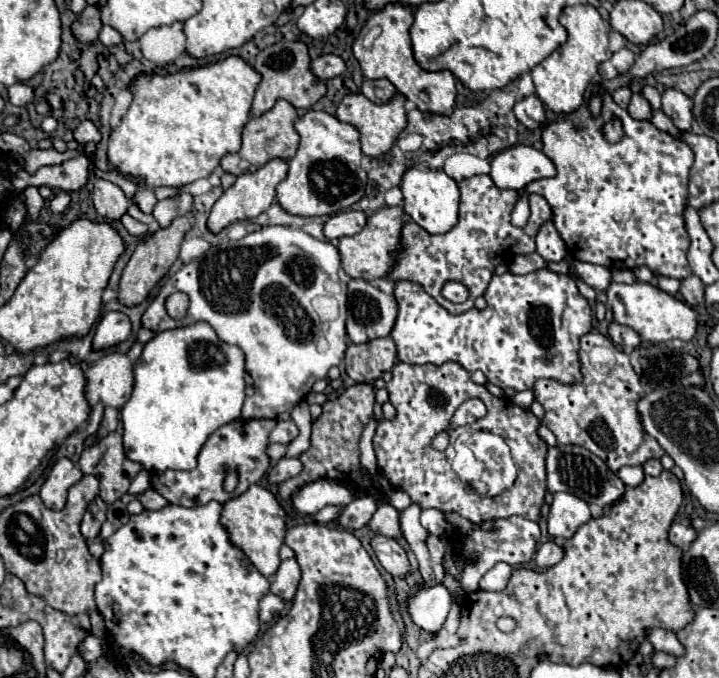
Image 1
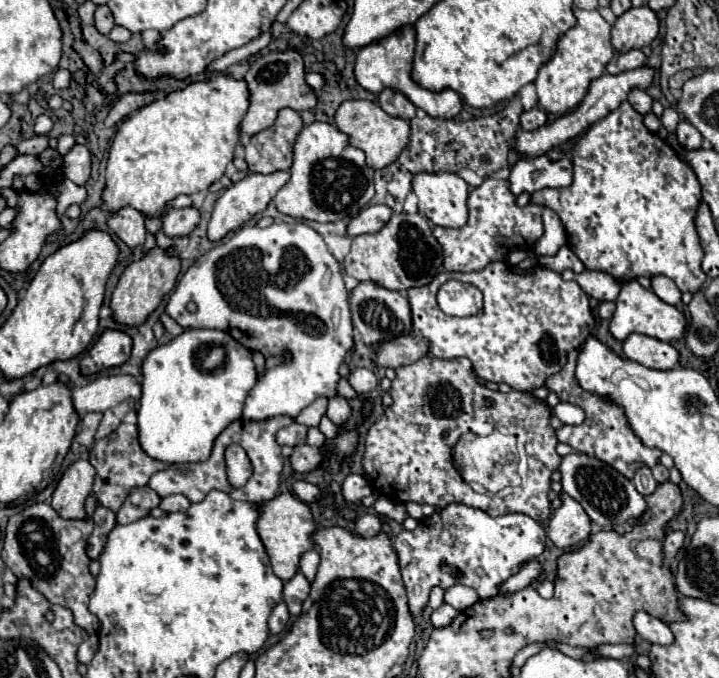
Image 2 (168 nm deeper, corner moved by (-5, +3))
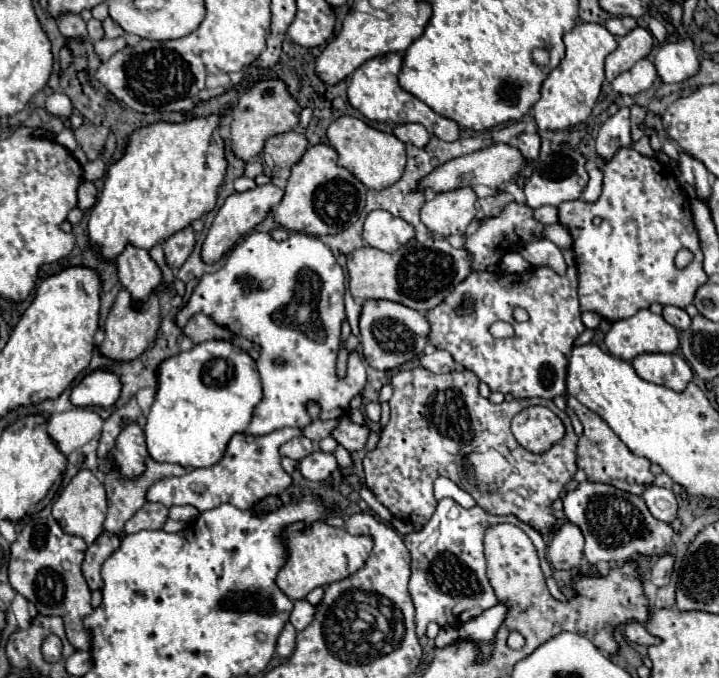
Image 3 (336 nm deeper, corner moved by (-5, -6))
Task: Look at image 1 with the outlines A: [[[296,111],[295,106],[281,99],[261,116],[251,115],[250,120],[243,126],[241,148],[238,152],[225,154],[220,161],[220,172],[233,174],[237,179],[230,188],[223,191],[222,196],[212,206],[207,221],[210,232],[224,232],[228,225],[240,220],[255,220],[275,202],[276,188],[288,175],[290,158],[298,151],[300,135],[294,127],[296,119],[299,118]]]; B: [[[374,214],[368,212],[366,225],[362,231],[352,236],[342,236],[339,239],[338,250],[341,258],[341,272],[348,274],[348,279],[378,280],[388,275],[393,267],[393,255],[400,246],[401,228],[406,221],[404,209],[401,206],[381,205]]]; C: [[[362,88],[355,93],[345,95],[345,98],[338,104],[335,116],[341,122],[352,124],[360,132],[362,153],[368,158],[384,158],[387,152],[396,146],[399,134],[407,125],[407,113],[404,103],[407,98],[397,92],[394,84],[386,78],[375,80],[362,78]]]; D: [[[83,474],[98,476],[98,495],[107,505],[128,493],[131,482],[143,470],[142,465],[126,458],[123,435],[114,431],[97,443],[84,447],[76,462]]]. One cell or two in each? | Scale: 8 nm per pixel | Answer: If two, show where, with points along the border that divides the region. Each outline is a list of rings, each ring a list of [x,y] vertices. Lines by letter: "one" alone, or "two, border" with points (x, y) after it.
A: two, border (288, 161), (281, 157), (274, 157), (254, 171), (248, 171), (236, 176)
B: one
C: two, border (359, 91), (378, 103), (387, 101), (397, 92)
D: one

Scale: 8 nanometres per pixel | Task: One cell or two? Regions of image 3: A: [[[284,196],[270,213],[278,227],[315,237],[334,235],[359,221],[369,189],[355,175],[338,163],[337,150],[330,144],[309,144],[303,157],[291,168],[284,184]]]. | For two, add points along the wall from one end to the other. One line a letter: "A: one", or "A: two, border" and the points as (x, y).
A: one

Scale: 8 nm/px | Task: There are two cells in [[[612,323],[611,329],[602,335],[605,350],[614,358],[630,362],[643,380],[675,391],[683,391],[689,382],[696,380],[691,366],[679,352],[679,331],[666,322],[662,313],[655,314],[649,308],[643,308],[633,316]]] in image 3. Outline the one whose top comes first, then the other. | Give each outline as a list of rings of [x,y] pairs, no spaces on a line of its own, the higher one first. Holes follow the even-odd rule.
[[[649,308],[638,310],[633,316],[612,322],[611,329],[604,335],[605,350],[614,358],[630,362],[643,353],[676,353],[679,352],[680,337],[675,326],[668,324],[662,313],[655,314]]]
[[[680,352],[643,353],[630,363],[643,380],[671,390],[683,391],[689,382],[696,380],[691,366]]]

